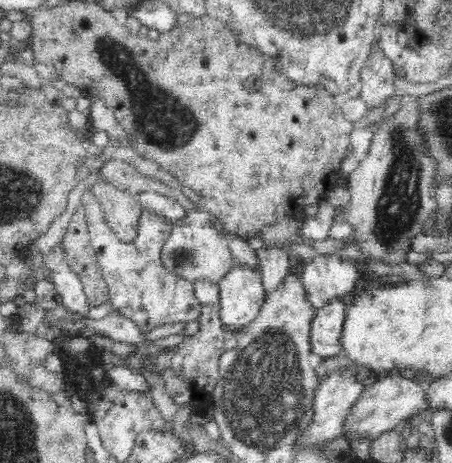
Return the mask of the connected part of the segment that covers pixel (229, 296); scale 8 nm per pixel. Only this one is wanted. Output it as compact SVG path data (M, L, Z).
M234 262L232 269L220 280L219 287L222 321L226 323L230 334L238 333L260 315L264 305L267 291L264 289L261 270L256 265Z

